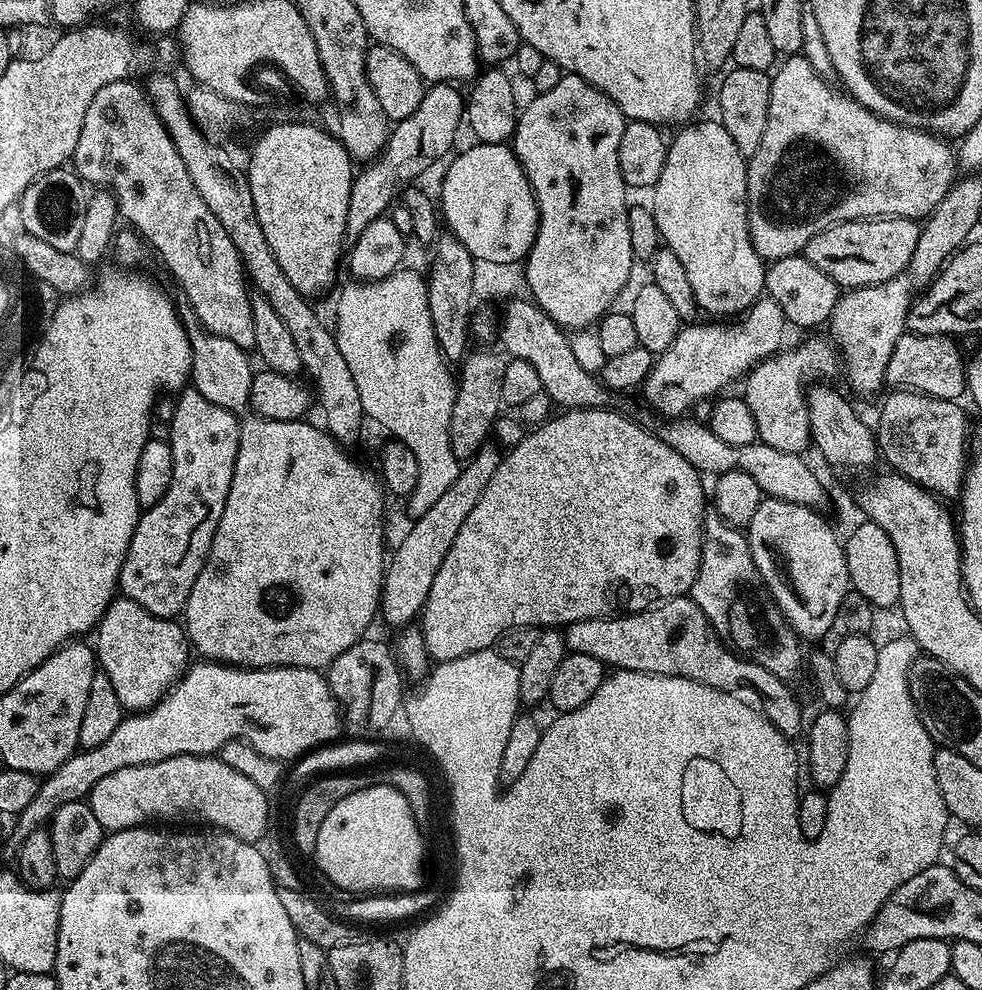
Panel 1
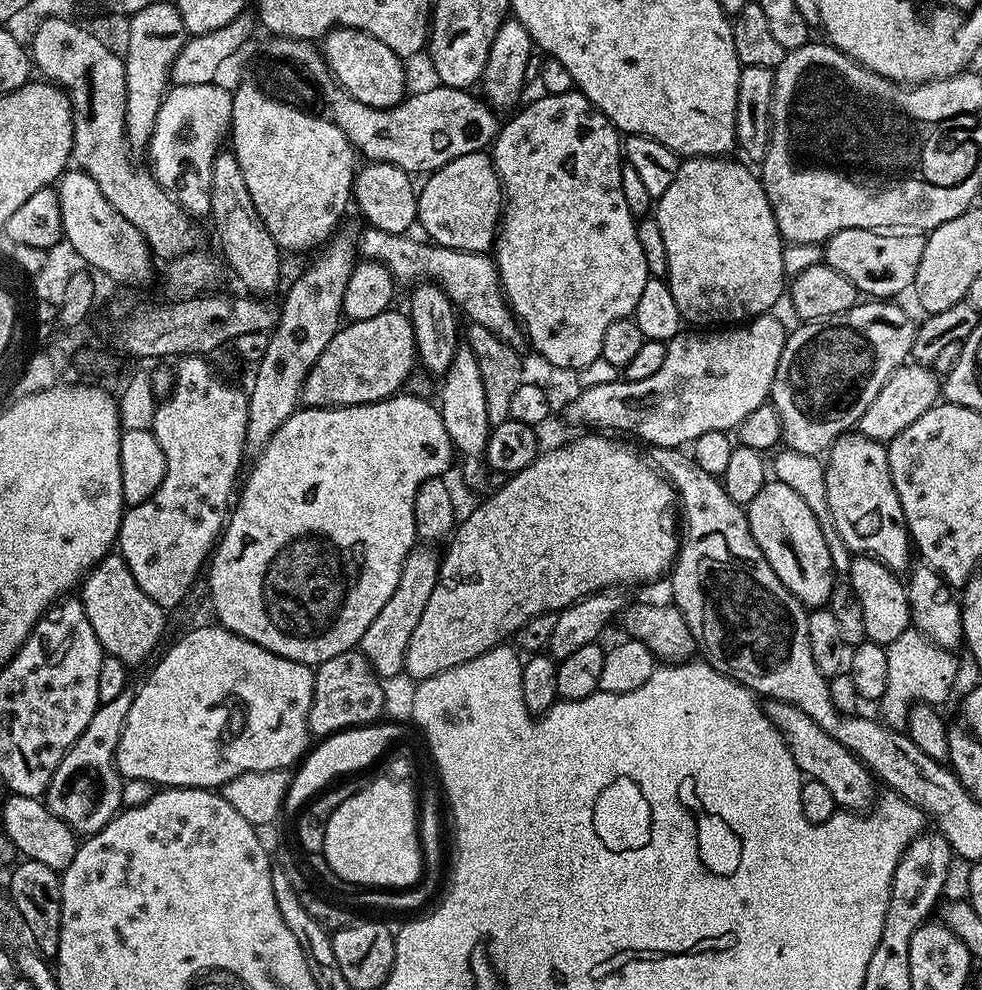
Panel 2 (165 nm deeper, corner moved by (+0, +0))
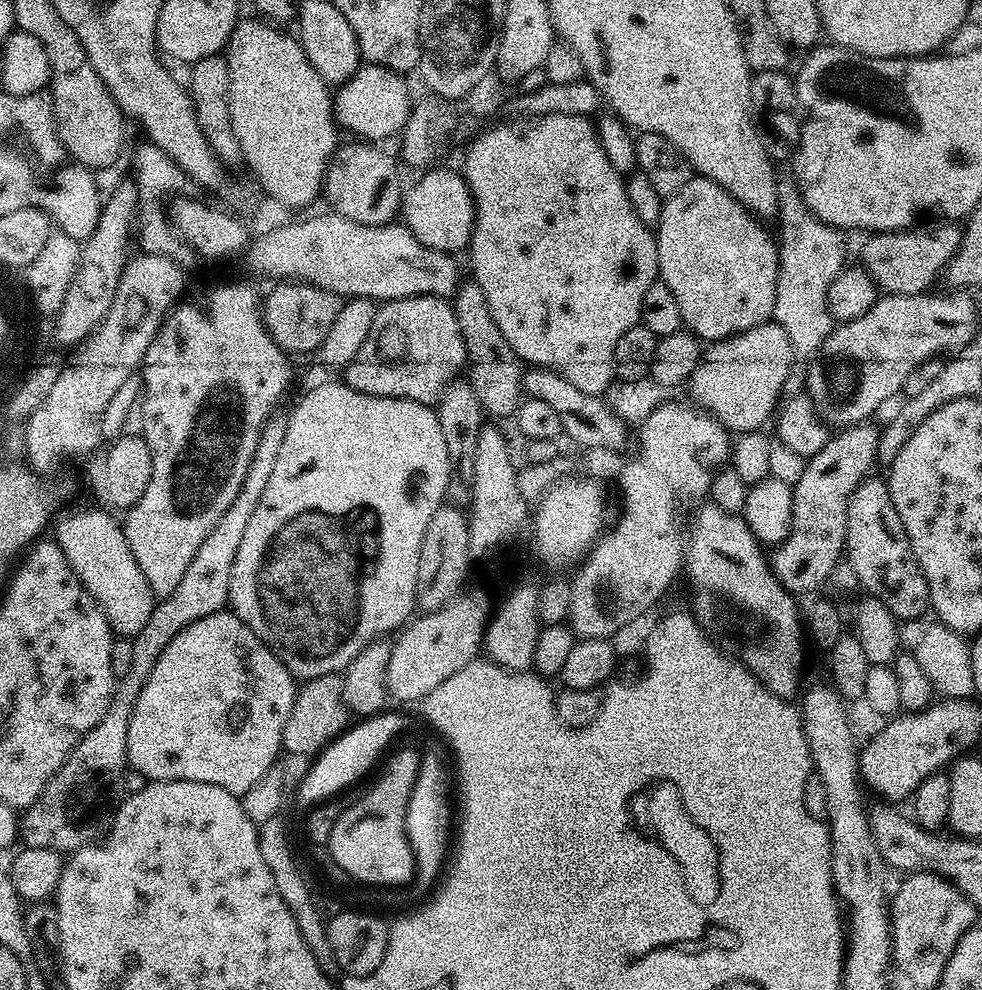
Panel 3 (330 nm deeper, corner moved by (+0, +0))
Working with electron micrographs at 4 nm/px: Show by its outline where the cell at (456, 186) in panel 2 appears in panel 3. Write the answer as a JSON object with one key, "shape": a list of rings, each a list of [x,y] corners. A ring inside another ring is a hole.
{"shape":[[[432,166],[420,176],[412,185],[407,185],[402,199],[402,223],[413,232],[414,237],[424,247],[449,254],[459,254],[472,243],[472,230],[476,226],[476,203],[472,200],[472,191],[468,188],[463,175],[452,168],[436,168]]]}

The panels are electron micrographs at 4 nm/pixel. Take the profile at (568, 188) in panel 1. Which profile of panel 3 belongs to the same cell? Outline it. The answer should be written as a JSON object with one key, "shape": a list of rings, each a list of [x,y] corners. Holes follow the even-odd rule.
{"shape":[[[550,114],[549,116],[538,116],[535,118],[524,118],[519,121],[521,124],[500,124],[497,128],[488,128],[472,145],[468,148],[468,153],[464,156],[464,168],[462,167],[462,175],[468,188],[472,191],[472,200],[476,203],[476,226],[472,230],[472,243],[470,245],[470,253],[472,252],[472,272],[474,282],[478,286],[482,286],[482,294],[486,294],[486,302],[490,306],[490,314],[494,314],[494,322],[498,322],[498,330],[502,330],[502,334],[506,338],[506,342],[510,342],[510,346],[520,357],[525,365],[535,366],[538,368],[549,368],[558,374],[562,374],[562,378],[566,378],[566,382],[570,382],[574,386],[578,386],[578,390],[582,390],[586,394],[594,394],[595,396],[604,396],[607,388],[613,387],[616,380],[616,367],[614,366],[614,346],[618,346],[618,338],[622,338],[622,334],[626,334],[626,330],[630,330],[635,324],[640,323],[640,311],[642,310],[642,298],[646,298],[646,290],[650,290],[650,286],[657,283],[660,267],[658,266],[658,250],[656,249],[656,237],[653,229],[642,222],[642,218],[638,218],[638,214],[634,210],[634,206],[630,206],[630,198],[626,198],[626,186],[624,185],[625,177],[618,171],[614,170],[614,166],[610,166],[610,158],[606,158],[606,154],[602,150],[602,146],[598,142],[598,134],[596,133],[596,125],[589,117],[575,116],[574,114]]]}

